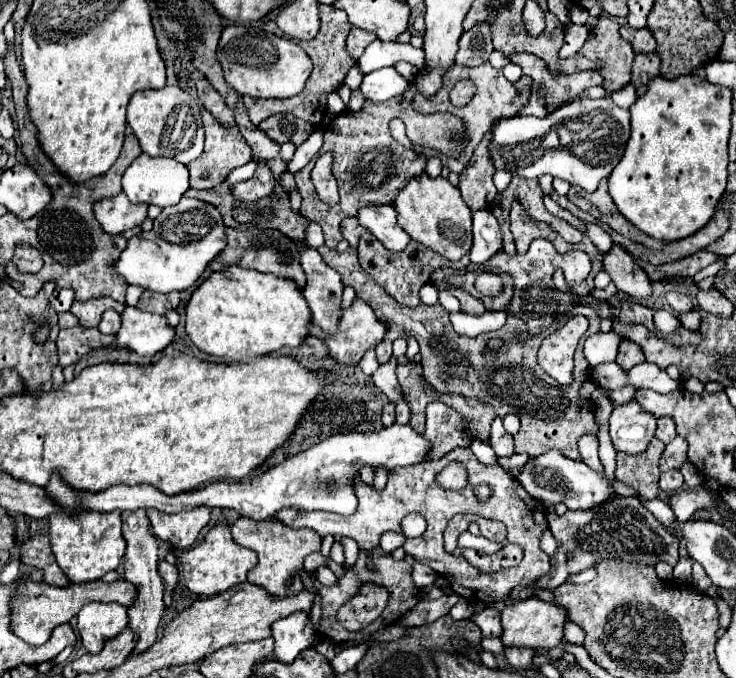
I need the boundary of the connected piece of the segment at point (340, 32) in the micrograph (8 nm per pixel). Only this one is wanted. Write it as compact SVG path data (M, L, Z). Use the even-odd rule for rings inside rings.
M322 4L322 24L320 24L320 32L316 38L312 40L298 40L298 46L314 60L314 70L304 86L304 90L288 100L260 100L260 98L252 98L252 96L244 96L244 106L250 114L252 124L260 124L266 118L274 116L274 114L282 114L282 112L290 112L296 118L302 118L306 122L310 122L312 126L318 126L326 114L326 96L328 92L332 92L334 88L338 88L344 82L346 72L350 70L350 66L354 64L354 60L348 56L348 52L344 50L344 42L348 36L348 30L352 28L352 24L348 22L348 16L342 10L336 10L334 6L326 6Z

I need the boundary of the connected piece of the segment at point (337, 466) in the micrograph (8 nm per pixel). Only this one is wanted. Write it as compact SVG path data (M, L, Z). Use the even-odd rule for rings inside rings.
M394 424L390 428L382 428L380 432L356 432L356 434L338 434L332 436L306 452L300 452L294 458L284 460L282 464L274 466L272 470L240 480L240 482L212 482L206 488L182 492L168 496L148 484L140 486L112 486L108 490L102 490L100 494L80 494L80 490L64 488L64 482L60 482L60 474L52 474L48 486L48 494L56 498L56 502L64 502L64 506L72 506L72 502L84 502L84 506L92 506L96 512L112 512L112 510L138 510L138 508L156 508L160 512L182 512L192 510L200 504L206 506L220 506L220 508L234 508L240 516L250 520L268 520L276 516L282 508L300 508L304 512L312 510L324 510L324 512L336 512L342 516L354 514L358 506L358 498L354 494L354 480L358 478L360 470L364 466L370 466L372 470L384 468L392 472L400 466L410 466L422 462L426 456L430 444L424 436L416 434L410 426Z

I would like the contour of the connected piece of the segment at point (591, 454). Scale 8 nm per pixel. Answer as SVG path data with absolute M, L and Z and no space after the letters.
M586 434L586 436L580 438L578 448L580 448L580 456L582 456L582 460L584 460L592 470L596 468L598 474L604 474L604 466L602 466L600 458L598 458L598 440L596 440L594 436Z

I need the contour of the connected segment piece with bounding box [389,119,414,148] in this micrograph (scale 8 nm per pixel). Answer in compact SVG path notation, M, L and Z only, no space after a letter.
M393 119L390 124L390 133L402 146L406 146L406 148L412 148L414 144L408 140L408 136L406 136L406 128L404 128L404 123L400 119Z

